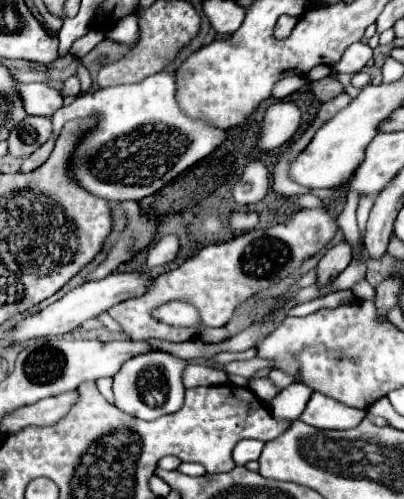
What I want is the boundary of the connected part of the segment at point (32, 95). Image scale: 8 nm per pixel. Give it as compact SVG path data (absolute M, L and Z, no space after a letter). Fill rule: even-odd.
M20 83L18 91L22 93L28 115L52 117L64 105L62 91L46 83Z

